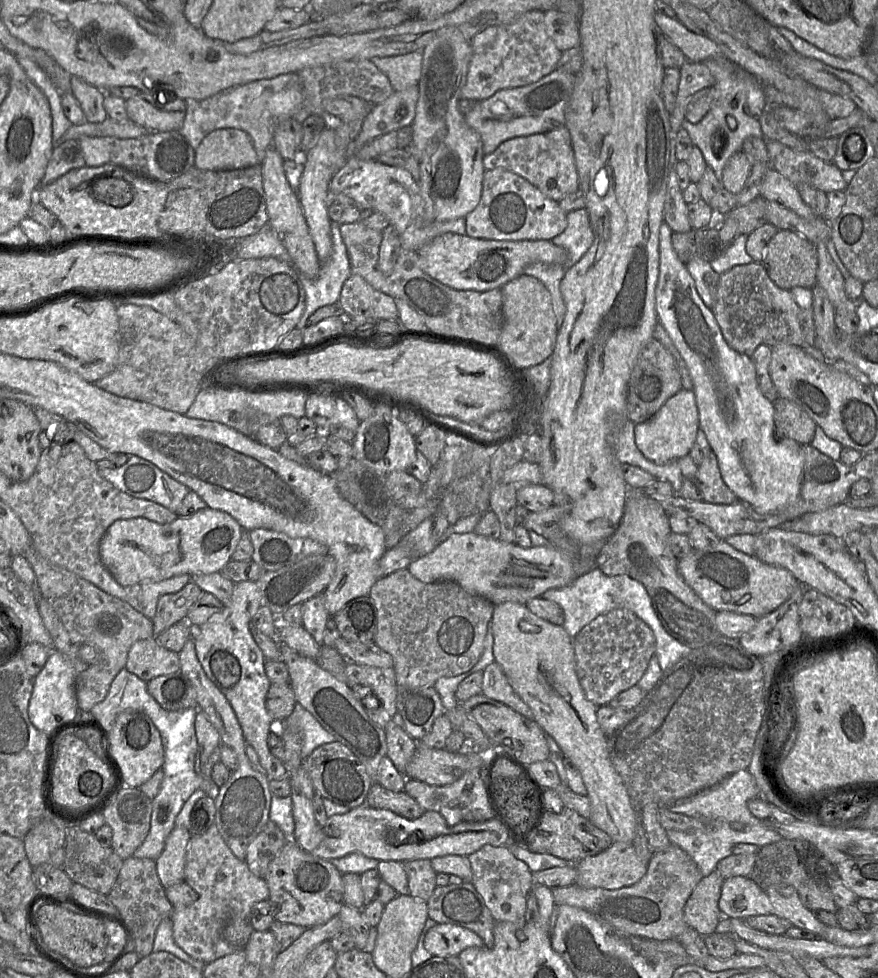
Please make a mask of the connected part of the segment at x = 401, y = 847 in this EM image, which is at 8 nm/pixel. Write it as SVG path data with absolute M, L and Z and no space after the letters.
M368 805L350 809L339 815L329 816L322 826L325 837L311 853L325 860L359 853L378 861L431 860L446 855L469 856L484 845L505 846L509 834L505 825L495 817L484 822L449 824L435 811L425 811L419 818L408 820L389 810Z

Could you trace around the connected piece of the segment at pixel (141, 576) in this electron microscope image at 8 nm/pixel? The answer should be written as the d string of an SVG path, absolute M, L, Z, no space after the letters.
M209 507L189 517L176 517L168 524L141 517L119 519L109 526L100 542L100 558L122 586L158 582L183 574L220 572L231 560L242 531L232 516Z

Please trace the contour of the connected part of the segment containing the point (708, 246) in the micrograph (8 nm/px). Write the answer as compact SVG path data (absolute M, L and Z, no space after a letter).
M721 222L685 233L673 233L671 236L672 247L679 259L685 264L693 259L700 258L708 263L718 259L725 251L719 237Z

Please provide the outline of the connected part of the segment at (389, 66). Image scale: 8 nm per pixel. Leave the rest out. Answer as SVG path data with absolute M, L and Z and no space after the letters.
M422 53L374 57L370 61L389 79L394 92L403 91L417 85L422 68Z

